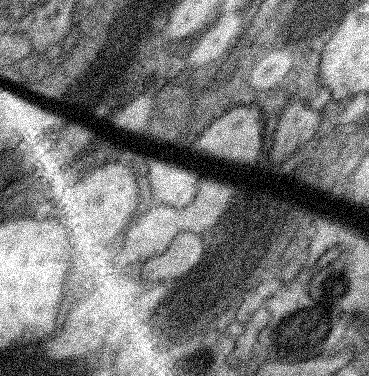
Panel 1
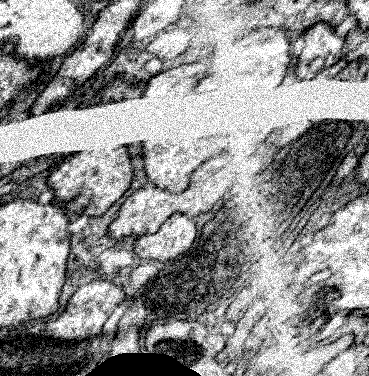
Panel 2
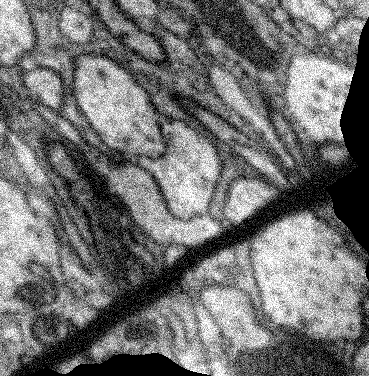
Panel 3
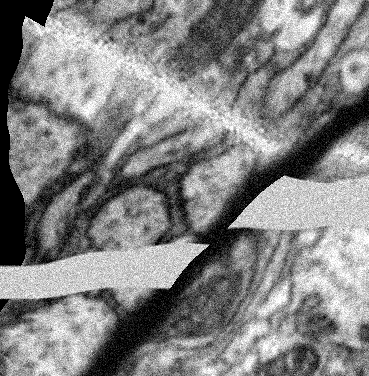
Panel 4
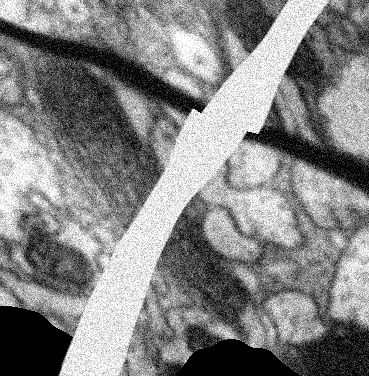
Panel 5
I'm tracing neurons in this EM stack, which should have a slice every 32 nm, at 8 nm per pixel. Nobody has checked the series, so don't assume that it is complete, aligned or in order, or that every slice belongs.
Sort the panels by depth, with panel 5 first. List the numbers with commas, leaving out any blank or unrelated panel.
5, 2, 1, 3, 4

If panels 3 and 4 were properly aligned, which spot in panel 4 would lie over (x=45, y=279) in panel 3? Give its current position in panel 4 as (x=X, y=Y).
(x=305, y=310)

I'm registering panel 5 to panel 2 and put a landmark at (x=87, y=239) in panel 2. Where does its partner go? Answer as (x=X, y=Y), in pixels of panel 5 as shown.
(x=321, y=253)

